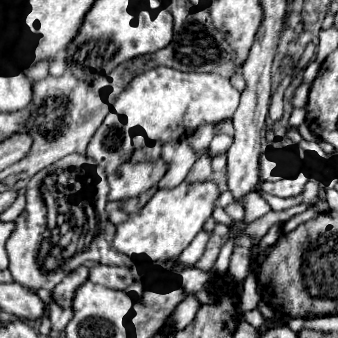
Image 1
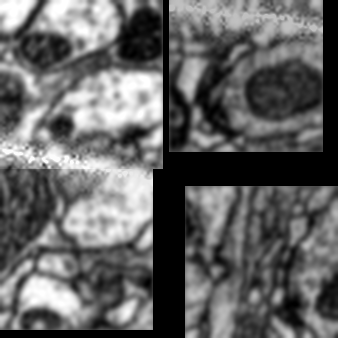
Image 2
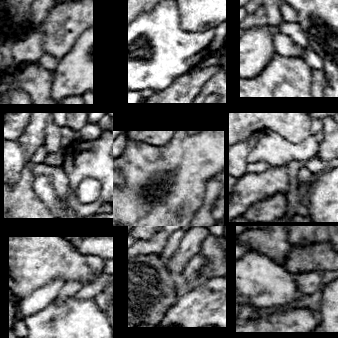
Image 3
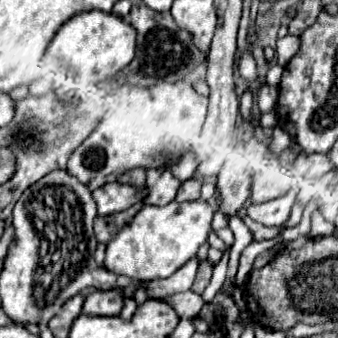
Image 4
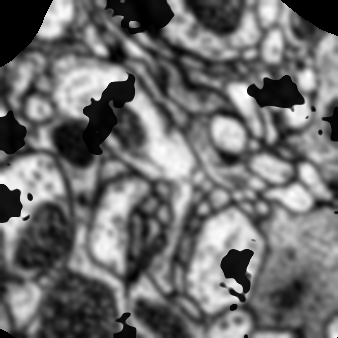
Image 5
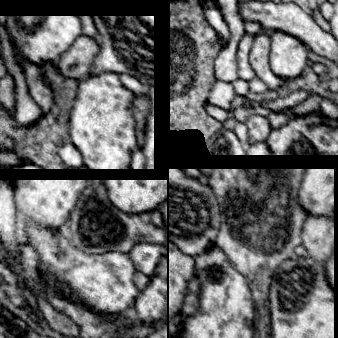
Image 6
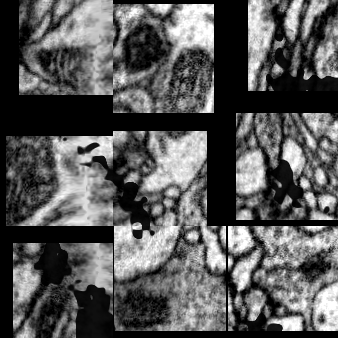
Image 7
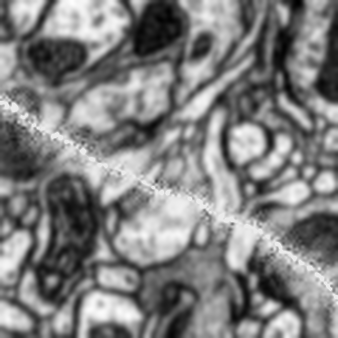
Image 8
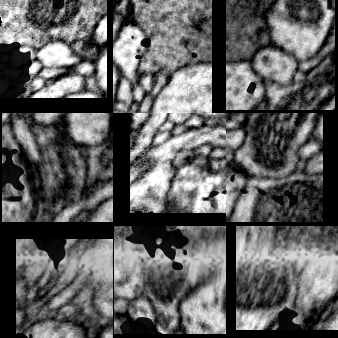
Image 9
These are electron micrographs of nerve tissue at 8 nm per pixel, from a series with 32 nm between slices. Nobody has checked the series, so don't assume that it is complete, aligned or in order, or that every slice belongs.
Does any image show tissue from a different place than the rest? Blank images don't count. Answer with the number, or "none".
3

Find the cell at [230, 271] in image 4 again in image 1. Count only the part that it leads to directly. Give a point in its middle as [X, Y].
[255, 206]

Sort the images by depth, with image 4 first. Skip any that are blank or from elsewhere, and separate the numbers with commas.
4, 1, 2, 6, 8, 9, 5, 7

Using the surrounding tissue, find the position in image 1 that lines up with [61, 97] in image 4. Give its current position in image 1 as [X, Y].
[80, 76]

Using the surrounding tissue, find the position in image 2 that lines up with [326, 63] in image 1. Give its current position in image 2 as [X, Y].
[298, 249]

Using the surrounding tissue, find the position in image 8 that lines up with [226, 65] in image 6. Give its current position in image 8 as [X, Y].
[292, 193]

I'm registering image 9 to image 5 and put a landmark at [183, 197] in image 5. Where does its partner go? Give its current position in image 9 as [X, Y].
[187, 140]

